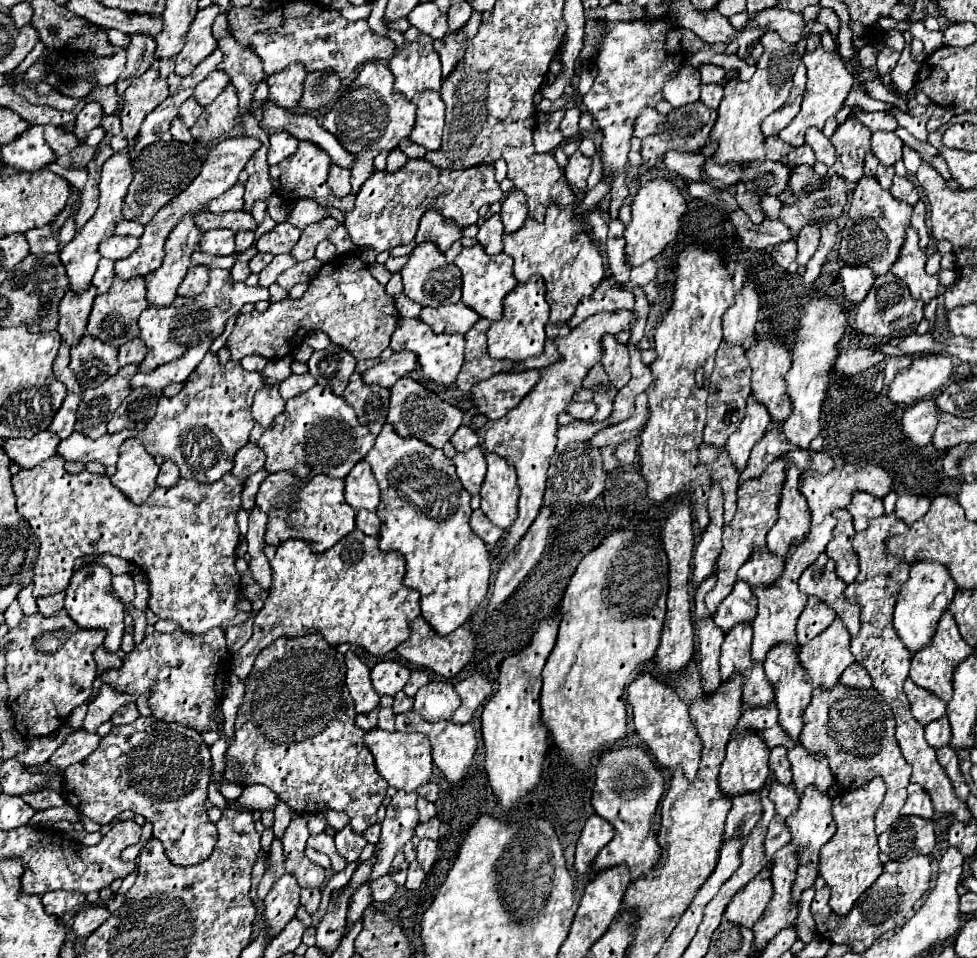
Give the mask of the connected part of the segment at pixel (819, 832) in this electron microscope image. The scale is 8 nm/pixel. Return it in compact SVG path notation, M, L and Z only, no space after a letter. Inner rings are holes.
M805 788L797 812L787 818L787 826L791 828L793 842L799 844L799 868L797 868L797 880L793 884L793 898L799 900L801 892L815 884L815 878L819 876L819 852L823 844L827 844L837 830L833 814L831 814L831 798L823 796L817 788Z

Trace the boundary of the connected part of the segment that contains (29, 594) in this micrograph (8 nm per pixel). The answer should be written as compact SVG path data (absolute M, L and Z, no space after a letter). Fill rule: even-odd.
M33 584L25 586L21 592L19 592L19 604L21 604L21 610L23 614L35 614L37 612L37 600L33 596Z

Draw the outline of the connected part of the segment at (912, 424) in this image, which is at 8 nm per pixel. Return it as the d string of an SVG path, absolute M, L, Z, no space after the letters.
M923 398L909 406L903 416L903 430L907 438L917 446L927 446L939 422L939 408L933 398Z

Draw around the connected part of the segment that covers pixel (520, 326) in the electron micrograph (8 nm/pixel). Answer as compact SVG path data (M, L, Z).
M533 276L531 280L517 284L505 300L503 300L503 318L493 322L487 332L489 356L499 360L507 358L511 362L523 362L527 358L535 358L543 352L545 344L545 324L549 320L549 304L545 302L545 284L541 276Z

